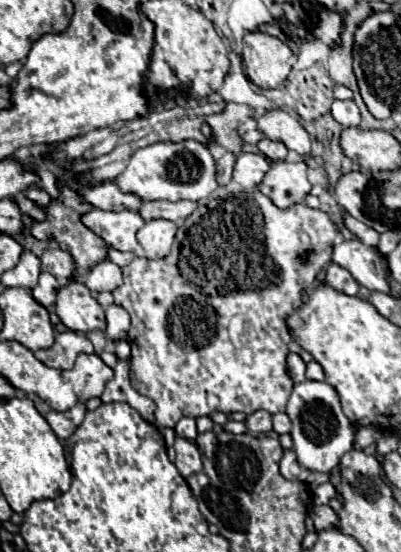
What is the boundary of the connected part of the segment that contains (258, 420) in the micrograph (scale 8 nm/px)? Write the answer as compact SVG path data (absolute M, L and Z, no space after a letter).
M258 410L248 416L246 424L252 434L266 434L272 430L272 416L266 410Z

